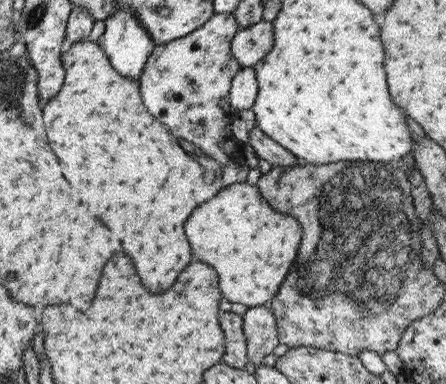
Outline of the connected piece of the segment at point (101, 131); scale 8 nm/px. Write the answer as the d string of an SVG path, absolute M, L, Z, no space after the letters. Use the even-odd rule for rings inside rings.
M84 39L71 44L61 55L61 68L64 72L61 88L41 108L47 144L63 180L55 184L53 192L39 194L39 200L51 202L49 206L45 204L43 208L39 206L33 210L29 222L45 222L49 218L45 226L71 226L71 222L75 226L81 220L99 220L107 230L111 222L117 222L123 230L119 234L125 234L121 238L121 250L131 258L141 286L145 286L149 294L165 292L191 260L183 222L195 206L215 196L223 187L222 167L195 146L186 146L171 136L167 128L147 113L139 96L138 80L119 76L97 43ZM69 190L77 190L77 202L73 202L73 194L69 194Z

